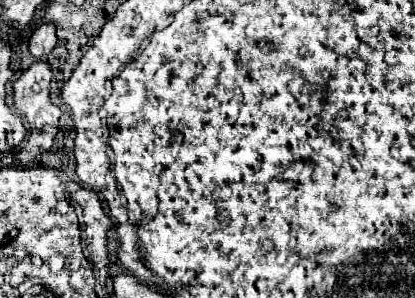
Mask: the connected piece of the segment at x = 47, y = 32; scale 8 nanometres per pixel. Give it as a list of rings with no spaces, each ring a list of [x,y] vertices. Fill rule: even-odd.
[[[42,24],[40,28],[34,30],[34,34],[28,40],[28,48],[30,54],[36,58],[44,58],[46,54],[50,54],[56,46],[56,32],[54,32],[54,24]]]

